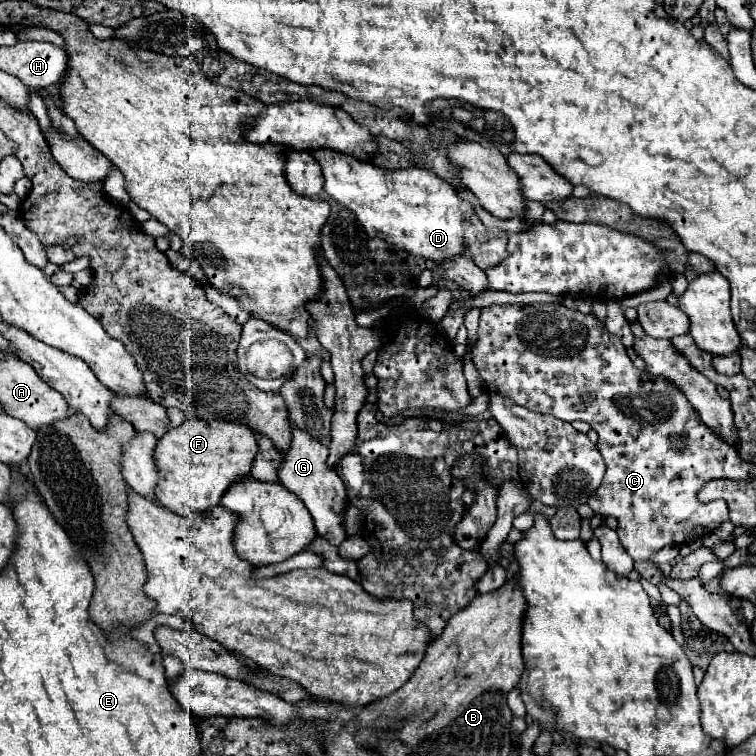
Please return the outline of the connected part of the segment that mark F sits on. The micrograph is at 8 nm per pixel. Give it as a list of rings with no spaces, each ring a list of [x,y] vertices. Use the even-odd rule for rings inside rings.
[[[186,419],[180,427],[170,429],[158,439],[154,449],[154,463],[158,465],[158,485],[154,495],[160,505],[180,515],[198,515],[200,511],[218,505],[226,489],[250,475],[250,463],[258,451],[256,437],[246,425],[230,421],[202,421]]]

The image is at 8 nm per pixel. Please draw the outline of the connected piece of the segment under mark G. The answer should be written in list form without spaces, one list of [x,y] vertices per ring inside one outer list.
[[[292,427],[292,441],[288,451],[282,455],[278,479],[286,489],[296,493],[302,499],[302,503],[308,507],[318,535],[338,545],[346,539],[346,531],[342,529],[342,511],[348,505],[348,499],[346,499],[346,487],[338,477],[338,473],[332,467],[326,467],[326,457],[328,457],[328,447],[324,447],[320,441],[314,441],[302,429]]]

